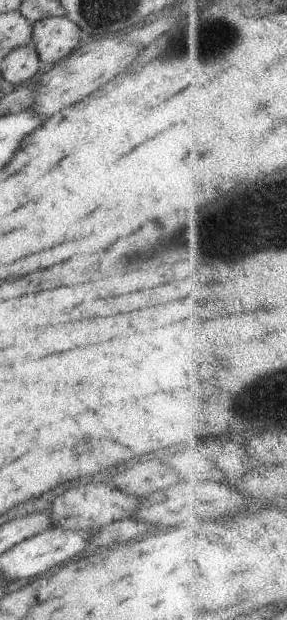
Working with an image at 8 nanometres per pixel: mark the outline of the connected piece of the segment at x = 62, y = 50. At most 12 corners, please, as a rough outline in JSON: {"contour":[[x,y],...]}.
{"contour":[[67,16],[32,25],[43,63],[66,58],[81,45]]}

